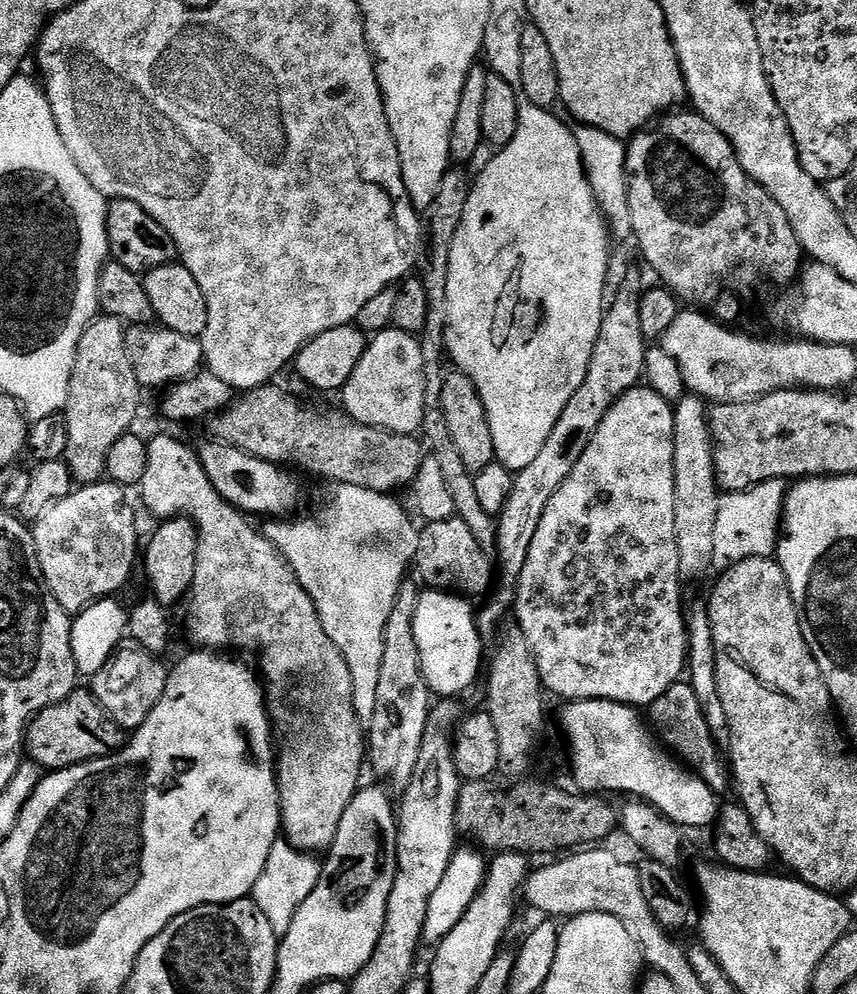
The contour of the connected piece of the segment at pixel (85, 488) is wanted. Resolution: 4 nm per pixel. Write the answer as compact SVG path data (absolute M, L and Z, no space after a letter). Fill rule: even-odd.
M97 482L95 484L86 484L77 487L66 498L62 498L62 502L58 502L58 506L51 507L50 510L36 520L32 526L32 537L35 540L36 557L39 560L41 579L47 585L52 597L58 602L58 606L62 606L62 610L69 614L75 614L86 610L94 602L106 600L115 597L116 592L120 592L128 584L128 578L132 574L132 566L138 562L138 548L136 552L136 516L128 509L128 500L124 497L125 489L119 484L111 482Z

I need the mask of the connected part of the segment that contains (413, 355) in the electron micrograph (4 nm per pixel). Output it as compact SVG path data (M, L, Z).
M389 326L384 331L375 333L369 339L368 348L362 354L358 366L354 366L342 390L343 396L343 411L360 424L407 436L419 433L424 423L424 363L419 339L413 333L404 332L395 326Z

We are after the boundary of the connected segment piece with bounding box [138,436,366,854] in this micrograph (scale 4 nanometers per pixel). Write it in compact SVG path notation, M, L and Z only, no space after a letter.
M156 436L149 439L147 445L146 472L142 474L138 491L149 514L157 516L155 519L160 522L171 520L173 516L187 516L194 522L198 534L198 562L194 566L194 582L187 601L188 636L200 650L231 650L236 654L257 652L260 655L259 671L266 685L268 719L274 729L274 747L278 753L276 784L280 787L283 835L300 852L327 853L334 842L334 834L338 834L338 822L342 822L346 806L350 806L361 787L360 767L366 764L366 736L354 710L352 679L346 660L338 646L326 638L326 630L322 630L310 596L302 590L276 548L257 529L256 532L252 529L253 521L245 513L214 490L210 478L206 478L204 460L172 436Z

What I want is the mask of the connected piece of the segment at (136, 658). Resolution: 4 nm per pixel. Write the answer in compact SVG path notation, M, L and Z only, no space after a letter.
M131 642L121 643L116 653L106 662L106 666L102 666L102 670L98 670L98 674L91 677L92 697L114 722L118 722L120 728L138 729L142 722L146 722L150 710L158 706L158 700L162 698L168 685L169 669L164 668L164 662L161 657L150 654L150 650L142 646Z

